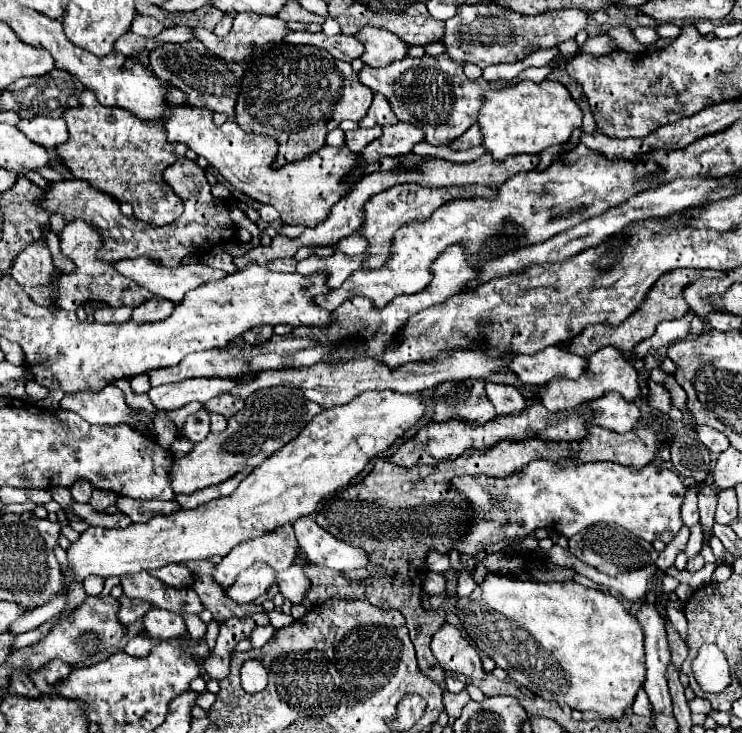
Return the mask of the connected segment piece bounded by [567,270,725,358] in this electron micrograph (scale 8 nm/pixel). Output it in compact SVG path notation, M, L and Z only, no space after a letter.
M673 270L673 272L667 272L659 278L659 282L655 282L649 290L649 294L645 296L643 304L625 320L621 322L619 326L615 328L607 328L607 326L587 326L589 330L583 330L583 334L579 334L579 338L573 338L567 346L567 350L571 350L573 354L577 356L583 356L587 358L589 354L597 352L599 348L603 346L615 346L621 354L629 354L635 344L639 344L641 340L653 336L655 332L655 326L663 320L677 320L681 316L685 316L687 312L687 304L683 300L683 290L689 282L697 280L697 278L723 278L725 274L723 272L715 272L715 270Z

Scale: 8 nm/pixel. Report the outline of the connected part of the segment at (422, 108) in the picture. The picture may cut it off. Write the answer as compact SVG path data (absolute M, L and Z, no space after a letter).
M447 54L423 56L423 58L403 58L383 68L363 66L359 72L359 82L379 92L391 104L391 110L401 122L409 122L425 132L425 140L433 146L447 146L447 142L459 138L475 124L475 114L481 106L483 92L491 88L505 88L511 84L493 84L485 78L469 80L461 66L455 66Z

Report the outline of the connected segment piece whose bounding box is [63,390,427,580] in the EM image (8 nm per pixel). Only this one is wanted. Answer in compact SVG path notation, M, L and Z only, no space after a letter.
M383 390L383 392L363 392L359 398L355 398L353 402L345 406L327 408L305 426L303 434L299 434L295 442L289 442L287 446L283 446L283 450L277 450L275 454L271 454L271 458L267 458L249 476L245 476L231 496L211 500L193 510L177 510L169 516L159 514L159 516L153 516L149 522L141 522L141 524L133 522L127 528L91 526L67 550L69 570L63 568L63 576L65 578L73 576L77 580L83 580L91 574L97 574L101 578L107 578L107 576L137 574L141 570L153 572L173 562L209 560L213 556L223 558L241 542L263 536L267 534L267 530L293 524L301 516L309 516L327 494L335 492L337 488L347 486L351 478L363 472L369 460L377 458L381 452L391 448L411 426L415 426L425 416L425 404L427 404L427 398L423 396L423 392L399 394L393 390Z

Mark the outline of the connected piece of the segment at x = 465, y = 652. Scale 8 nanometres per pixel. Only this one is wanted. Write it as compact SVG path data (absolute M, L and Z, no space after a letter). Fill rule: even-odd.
M443 624L433 636L431 650L445 670L465 674L473 680L485 680L487 674L483 670L479 652L463 638L455 626Z

